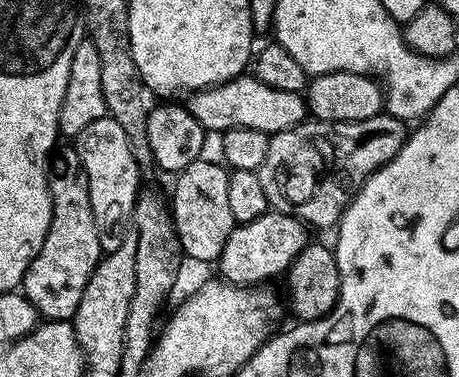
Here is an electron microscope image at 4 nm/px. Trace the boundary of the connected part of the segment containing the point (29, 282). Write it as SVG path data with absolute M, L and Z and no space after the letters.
M64 144L55 150L48 178L48 190L52 196L50 227L22 282L24 296L35 307L37 314L49 321L72 321L75 318L78 303L82 303L82 291L86 291L90 275L102 260L86 171L75 144Z

